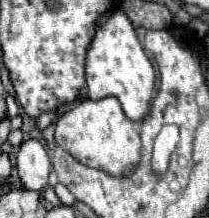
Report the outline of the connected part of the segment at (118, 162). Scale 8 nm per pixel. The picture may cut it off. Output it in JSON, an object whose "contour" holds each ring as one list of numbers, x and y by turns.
{"contour":[[105,97,99,101,87,99,75,109,63,113,57,119,55,141,59,147,71,153,79,163,93,169,101,169,113,177,131,175,137,169,139,157,141,157,139,131,135,131,133,121,129,121,123,115,123,109,119,107,119,101,115,97]]}

